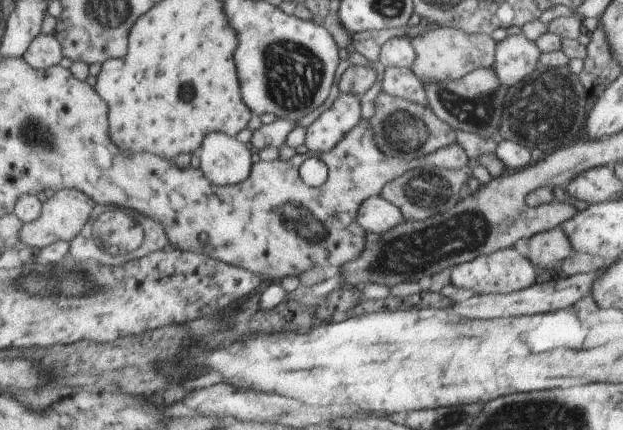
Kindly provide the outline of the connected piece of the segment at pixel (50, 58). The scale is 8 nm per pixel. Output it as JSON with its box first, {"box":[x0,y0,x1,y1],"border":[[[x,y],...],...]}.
{"box":[25,34,65,70],"border":[[[40,34],[25,58],[28,63],[39,70],[45,70],[62,63],[65,55],[62,53],[62,42],[55,34]]]}

